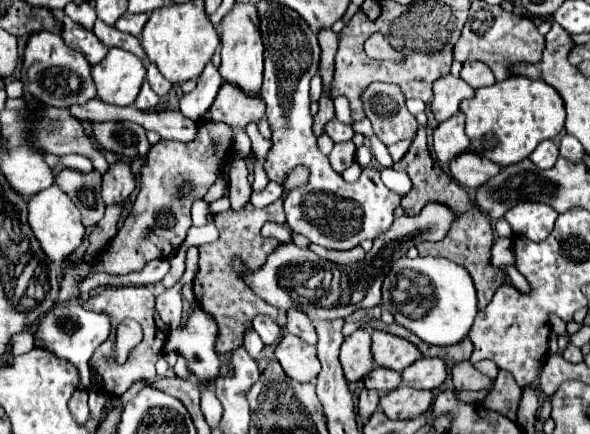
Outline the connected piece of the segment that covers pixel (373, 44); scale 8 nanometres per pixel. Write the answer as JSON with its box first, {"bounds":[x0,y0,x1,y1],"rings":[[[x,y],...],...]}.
{"bounds":[364,35,403,62],"rings":[[[381,35],[369,37],[364,44],[364,50],[367,56],[382,56],[383,59],[403,62],[403,53],[400,51],[393,51],[393,49],[385,43],[385,39],[381,39]]]}

